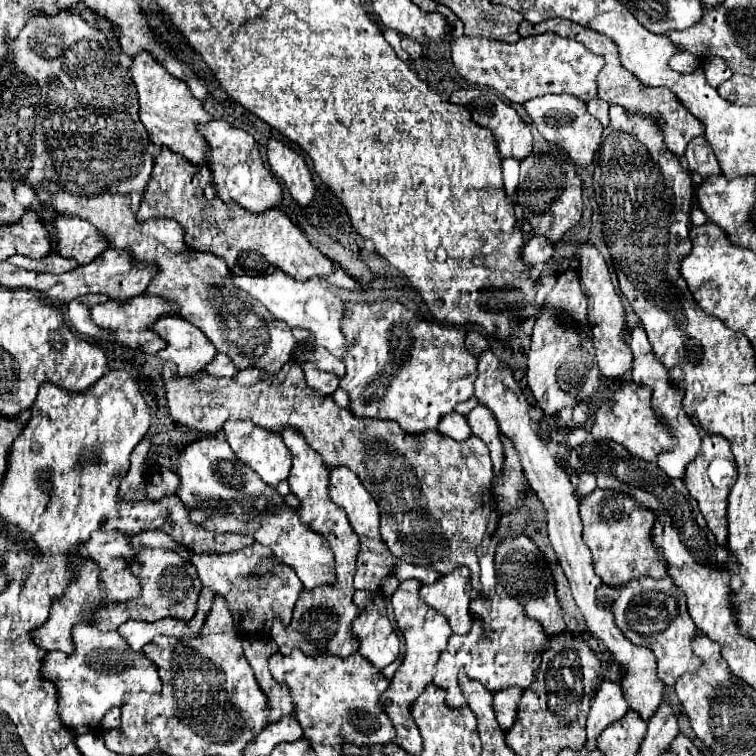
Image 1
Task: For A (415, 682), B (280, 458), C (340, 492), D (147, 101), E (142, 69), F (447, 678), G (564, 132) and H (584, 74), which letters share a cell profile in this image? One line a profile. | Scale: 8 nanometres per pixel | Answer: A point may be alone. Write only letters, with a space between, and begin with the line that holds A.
A
B
C
D E
F
G
H

